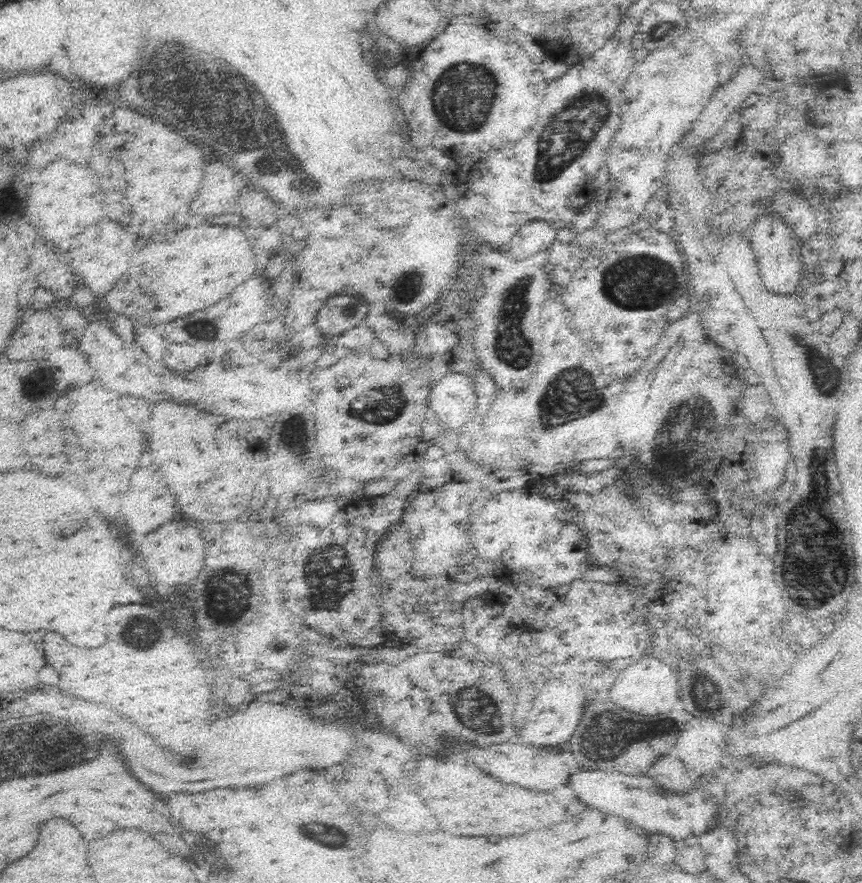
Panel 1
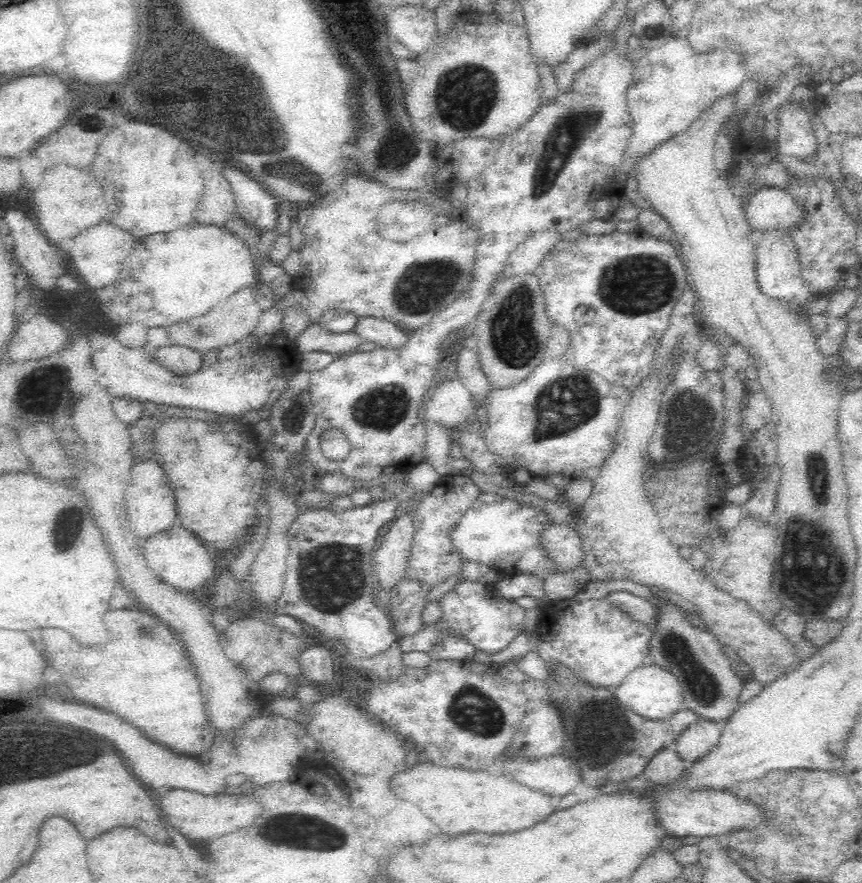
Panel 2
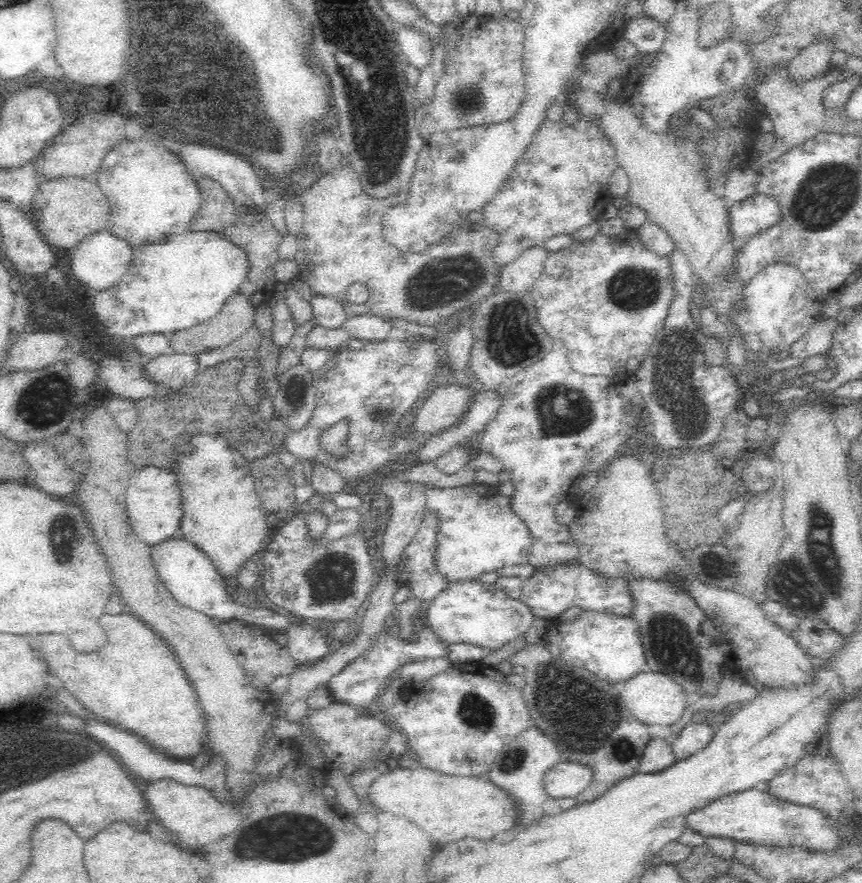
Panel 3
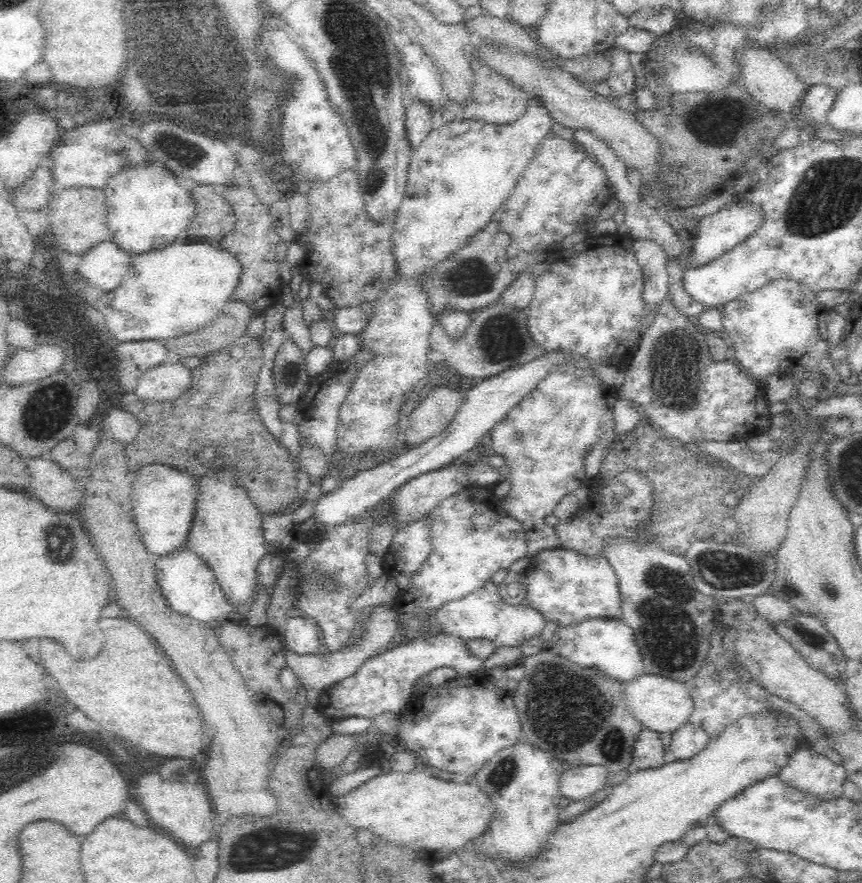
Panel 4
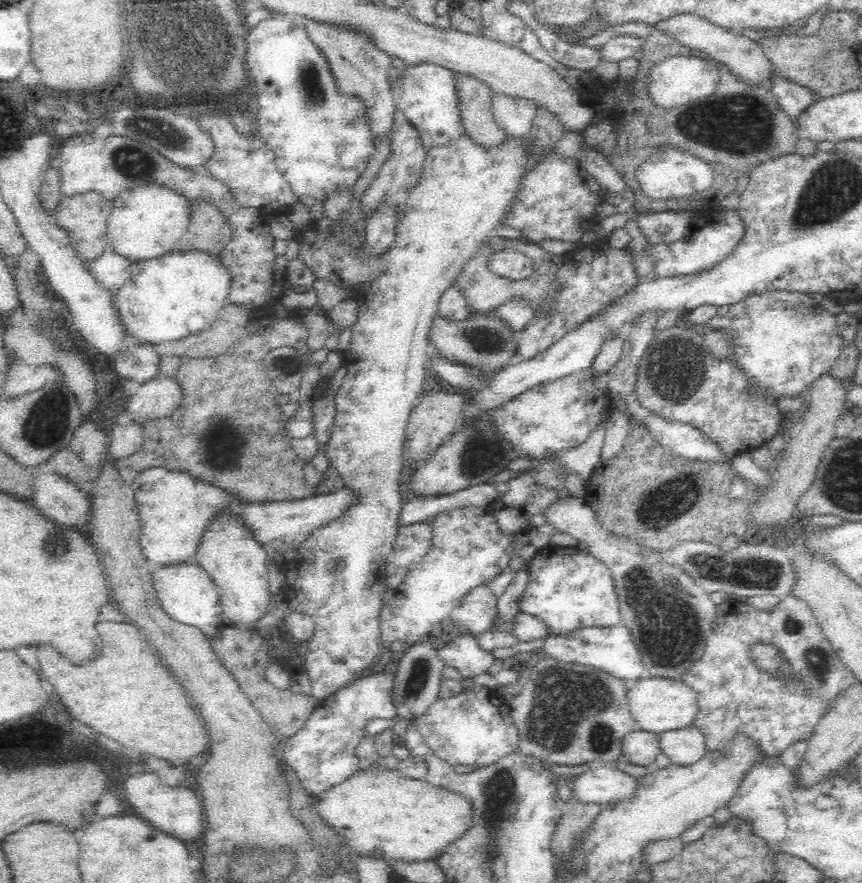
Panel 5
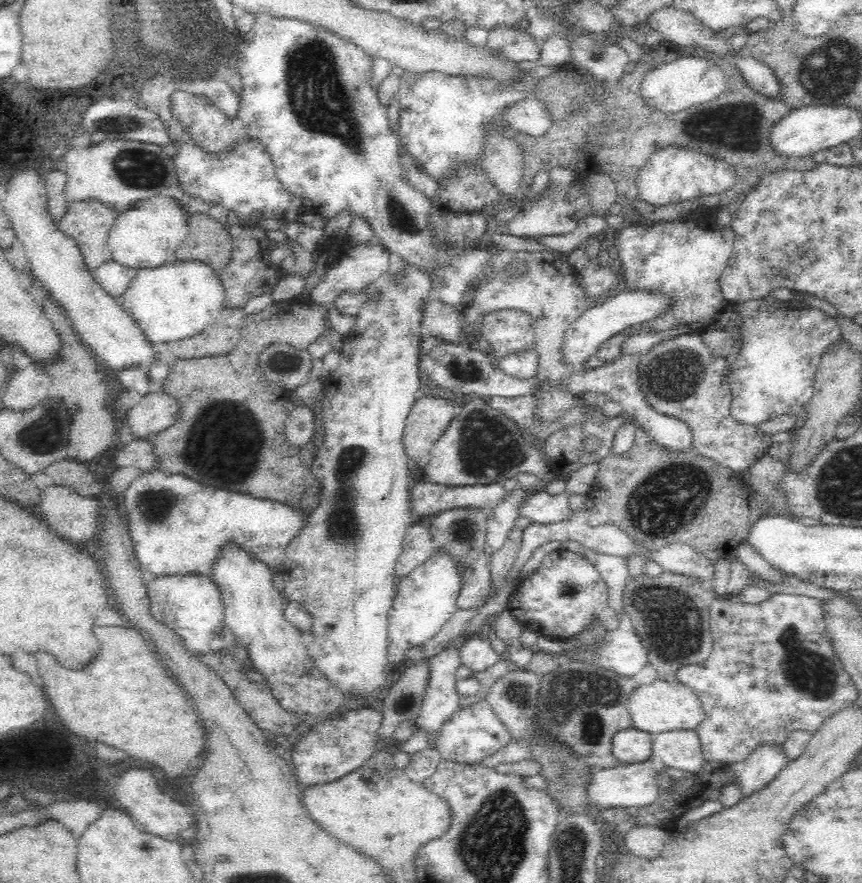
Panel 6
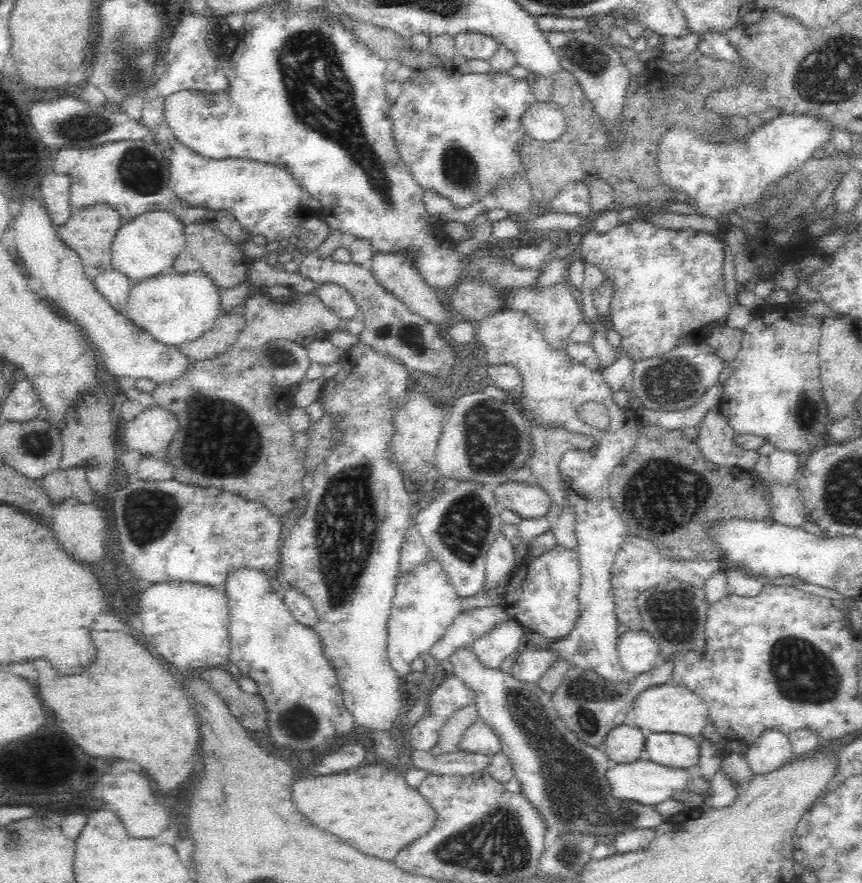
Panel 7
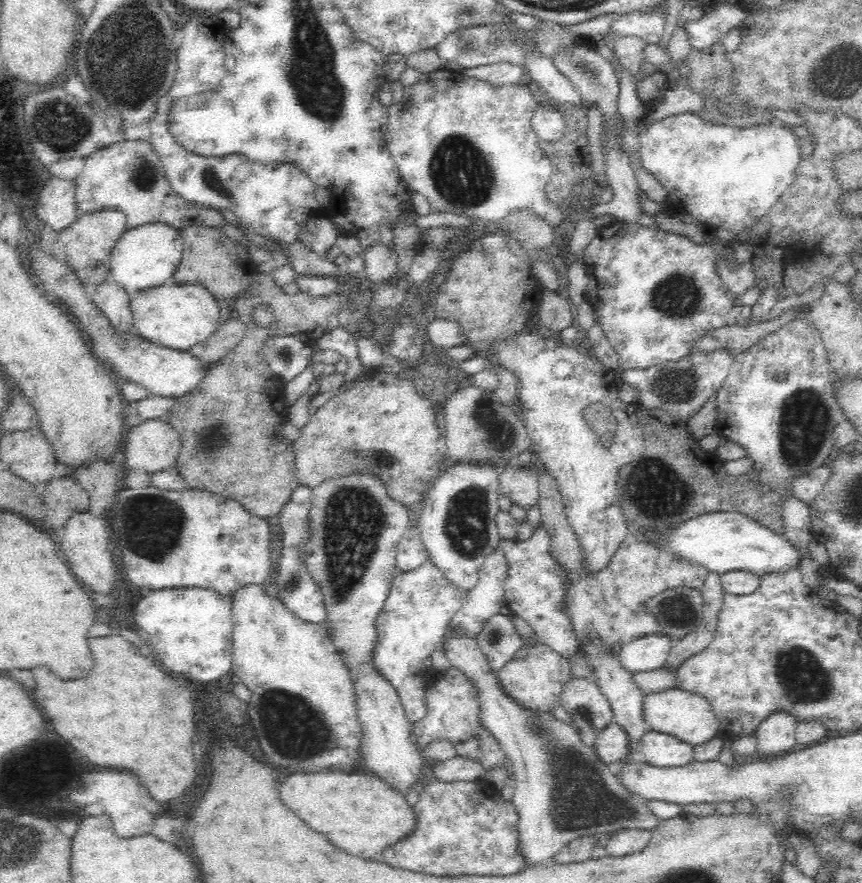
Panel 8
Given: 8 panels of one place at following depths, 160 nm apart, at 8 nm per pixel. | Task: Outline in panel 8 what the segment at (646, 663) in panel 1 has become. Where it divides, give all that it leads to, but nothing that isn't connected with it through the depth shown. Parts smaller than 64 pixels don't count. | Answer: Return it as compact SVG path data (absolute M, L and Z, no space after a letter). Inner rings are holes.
M674 686L666 690L645 692L642 697L640 712L648 730L671 734L692 745L708 742L718 736L719 724L716 715L712 705L702 695Z

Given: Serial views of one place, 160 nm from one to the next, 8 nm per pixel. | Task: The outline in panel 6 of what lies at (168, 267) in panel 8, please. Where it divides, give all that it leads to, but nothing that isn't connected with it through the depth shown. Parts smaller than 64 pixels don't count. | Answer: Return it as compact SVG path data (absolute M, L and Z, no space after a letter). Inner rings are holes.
M167 195L140 198L117 214L107 238L107 248L111 258L130 268L160 266L175 258L179 244L188 236L188 226L189 214L177 198Z

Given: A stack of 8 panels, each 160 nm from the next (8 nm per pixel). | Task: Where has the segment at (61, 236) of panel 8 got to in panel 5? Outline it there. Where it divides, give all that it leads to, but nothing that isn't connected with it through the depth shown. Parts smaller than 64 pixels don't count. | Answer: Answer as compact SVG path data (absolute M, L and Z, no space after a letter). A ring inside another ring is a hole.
M96 192L68 195L68 198L64 198L62 195L56 204L52 213L53 219L60 228L64 229L69 240L72 241L72 245L76 247L78 257L85 263L96 258L109 245L106 224L110 208L112 208L112 202L102 198L102 194L96 194Z

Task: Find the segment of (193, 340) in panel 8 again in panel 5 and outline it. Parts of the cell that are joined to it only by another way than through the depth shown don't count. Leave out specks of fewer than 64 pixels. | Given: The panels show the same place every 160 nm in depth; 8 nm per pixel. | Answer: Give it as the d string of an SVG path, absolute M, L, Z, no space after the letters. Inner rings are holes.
M178 247L160 258L131 261L131 264L130 280L110 298L112 313L116 313L116 320L130 341L158 344L210 328L228 301L232 275L220 255Z

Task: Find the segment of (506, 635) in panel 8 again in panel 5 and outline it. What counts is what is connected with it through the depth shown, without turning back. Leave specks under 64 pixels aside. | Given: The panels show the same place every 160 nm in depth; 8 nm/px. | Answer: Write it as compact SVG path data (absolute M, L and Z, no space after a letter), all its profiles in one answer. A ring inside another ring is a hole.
M467 634L451 638L442 648L436 648L434 651L443 666L456 669L460 680L486 674L495 659L491 652L480 648L476 637Z

